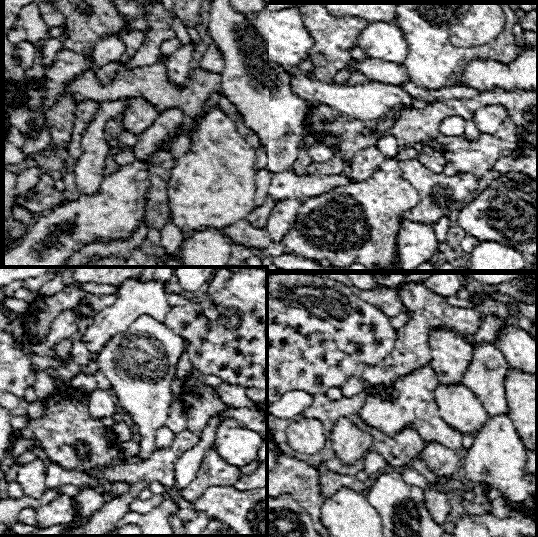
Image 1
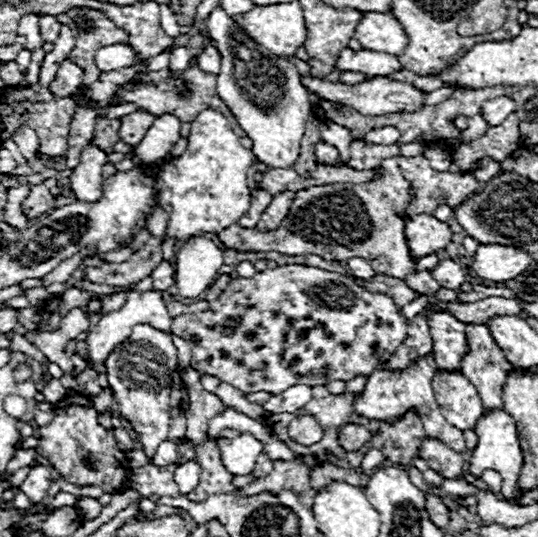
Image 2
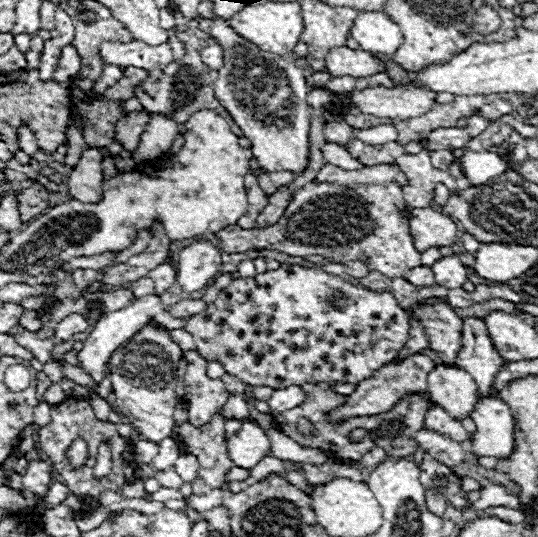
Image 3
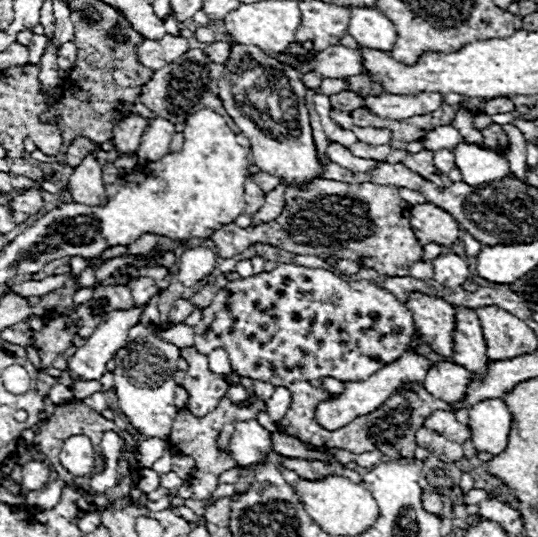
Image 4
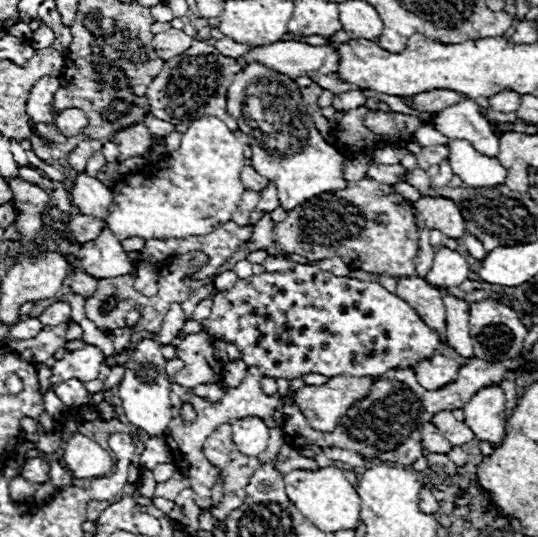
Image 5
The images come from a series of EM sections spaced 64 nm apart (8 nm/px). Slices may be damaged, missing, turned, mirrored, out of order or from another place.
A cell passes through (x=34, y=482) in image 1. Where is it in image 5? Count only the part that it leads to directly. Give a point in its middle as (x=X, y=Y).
(x=36, y=470)

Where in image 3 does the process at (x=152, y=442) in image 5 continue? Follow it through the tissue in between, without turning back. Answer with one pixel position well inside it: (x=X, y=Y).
(x=144, y=452)

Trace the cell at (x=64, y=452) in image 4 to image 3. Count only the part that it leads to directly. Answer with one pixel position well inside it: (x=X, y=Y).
(x=77, y=455)

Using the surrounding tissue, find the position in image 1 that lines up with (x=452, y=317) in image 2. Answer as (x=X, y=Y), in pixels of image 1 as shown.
(x=449, y=324)

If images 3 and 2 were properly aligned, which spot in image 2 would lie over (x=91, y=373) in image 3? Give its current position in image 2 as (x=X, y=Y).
(x=92, y=373)

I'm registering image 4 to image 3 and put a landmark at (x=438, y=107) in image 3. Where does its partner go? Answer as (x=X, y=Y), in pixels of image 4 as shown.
(x=438, y=107)

